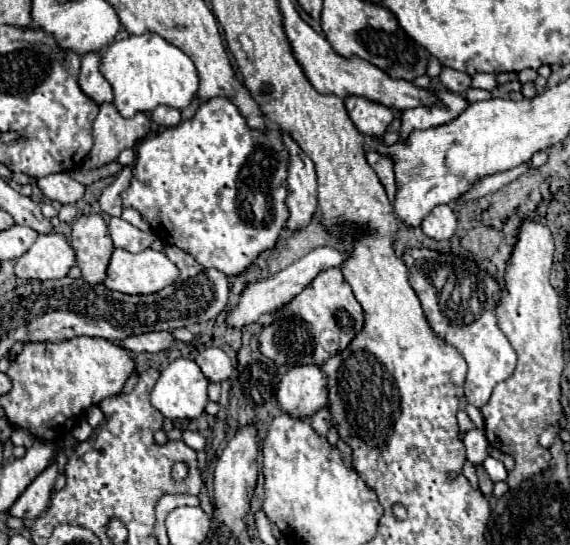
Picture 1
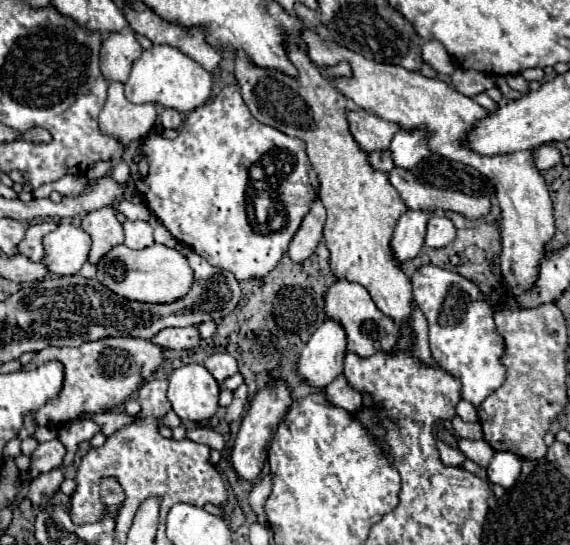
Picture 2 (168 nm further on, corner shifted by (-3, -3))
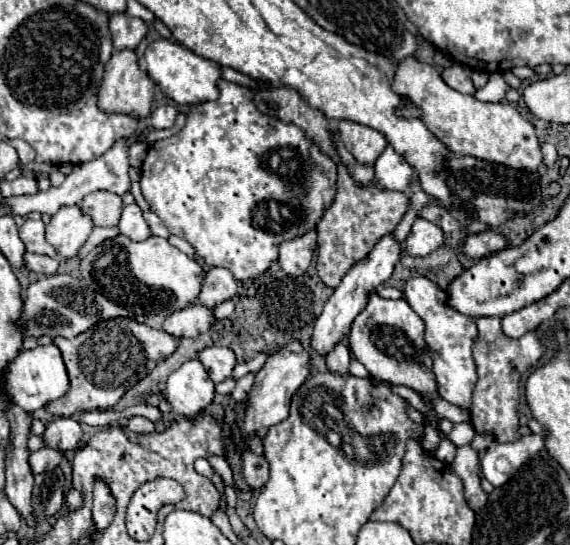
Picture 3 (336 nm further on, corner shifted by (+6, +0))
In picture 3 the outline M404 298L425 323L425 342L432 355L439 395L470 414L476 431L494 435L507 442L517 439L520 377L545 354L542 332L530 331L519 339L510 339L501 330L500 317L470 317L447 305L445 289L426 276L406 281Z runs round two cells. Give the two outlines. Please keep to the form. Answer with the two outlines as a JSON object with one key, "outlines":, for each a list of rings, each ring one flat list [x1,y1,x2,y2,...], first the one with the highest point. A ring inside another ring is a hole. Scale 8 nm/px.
{"outlines":[[[426,276,409,278,406,282,404,298,425,323,425,342,432,355,439,395,469,413,478,379,472,354,472,343,478,335,476,318,459,313,447,305,446,290,437,287]],[[500,317,476,318,478,335,472,343,472,354,476,365,477,382,472,393,470,423,476,431,494,435,494,439,507,442,517,439,519,415,519,397,522,387,520,377,538,362,545,354,542,332,530,331,519,339,510,339,501,330]]]}

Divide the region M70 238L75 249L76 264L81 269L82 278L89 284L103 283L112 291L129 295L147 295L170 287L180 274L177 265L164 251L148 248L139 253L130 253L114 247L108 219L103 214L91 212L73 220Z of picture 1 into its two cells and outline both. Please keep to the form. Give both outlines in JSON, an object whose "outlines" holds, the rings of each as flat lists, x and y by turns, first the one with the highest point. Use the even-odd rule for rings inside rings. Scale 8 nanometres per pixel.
{"outlines":[[[93,212,81,215,81,217,72,221,70,238,75,249,76,264,81,269,82,278,89,284,103,283,111,254,116,249,109,232,107,217]],[[116,248,111,254,103,285,120,293,147,295,170,287,170,284,176,282,179,274,177,265,167,257,164,251,148,248,139,253,130,253,125,249]]]}

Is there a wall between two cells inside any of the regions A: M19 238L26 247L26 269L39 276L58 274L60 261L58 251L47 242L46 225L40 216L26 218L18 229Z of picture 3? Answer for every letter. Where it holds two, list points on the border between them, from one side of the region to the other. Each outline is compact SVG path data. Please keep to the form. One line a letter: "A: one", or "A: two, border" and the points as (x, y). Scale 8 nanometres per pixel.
A: two, border (26, 252), (37, 252), (56, 257)

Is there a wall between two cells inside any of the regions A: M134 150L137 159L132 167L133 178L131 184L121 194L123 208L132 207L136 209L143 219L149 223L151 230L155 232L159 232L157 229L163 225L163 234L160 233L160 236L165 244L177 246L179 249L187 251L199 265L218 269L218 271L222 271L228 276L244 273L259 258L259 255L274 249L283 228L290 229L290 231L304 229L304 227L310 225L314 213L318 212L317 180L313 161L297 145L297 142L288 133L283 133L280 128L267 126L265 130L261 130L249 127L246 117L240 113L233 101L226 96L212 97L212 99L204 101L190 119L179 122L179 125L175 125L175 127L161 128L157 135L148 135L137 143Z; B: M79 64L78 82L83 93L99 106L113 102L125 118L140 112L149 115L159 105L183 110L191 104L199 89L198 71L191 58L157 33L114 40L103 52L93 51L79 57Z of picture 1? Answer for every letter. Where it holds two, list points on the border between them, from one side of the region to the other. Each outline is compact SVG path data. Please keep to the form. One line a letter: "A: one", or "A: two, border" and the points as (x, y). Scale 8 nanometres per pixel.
A: two, border (282, 132), (280, 134), (289, 153), (285, 179), (288, 188), (286, 227)
B: two, border (102, 52), (99, 69), (112, 89), (112, 101)

